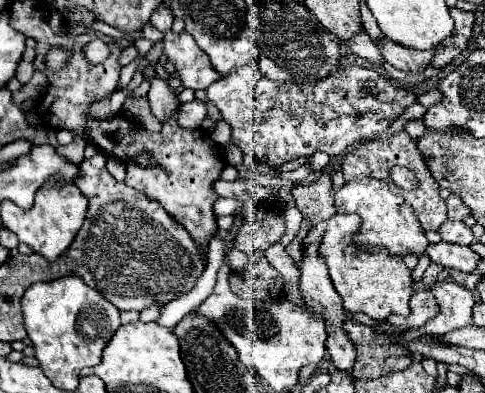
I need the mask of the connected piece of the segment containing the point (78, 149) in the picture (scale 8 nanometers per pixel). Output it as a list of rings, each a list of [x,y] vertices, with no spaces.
[[[72,142],[72,144],[68,144],[68,146],[58,146],[56,148],[62,156],[66,156],[68,160],[72,160],[74,164],[80,164],[82,160],[84,160],[84,144],[82,142]]]

